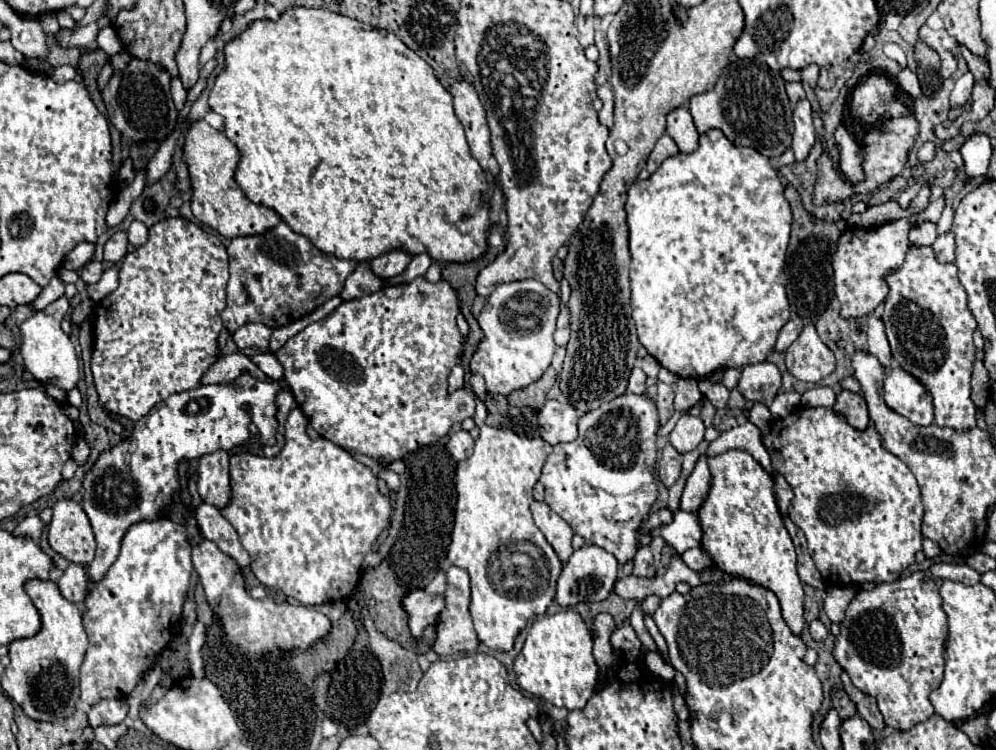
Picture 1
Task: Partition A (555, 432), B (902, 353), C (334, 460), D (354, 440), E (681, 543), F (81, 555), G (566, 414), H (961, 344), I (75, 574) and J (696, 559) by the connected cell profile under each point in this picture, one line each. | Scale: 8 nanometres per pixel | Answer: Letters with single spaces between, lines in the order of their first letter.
A G
B H
C
D
E
F
I
J

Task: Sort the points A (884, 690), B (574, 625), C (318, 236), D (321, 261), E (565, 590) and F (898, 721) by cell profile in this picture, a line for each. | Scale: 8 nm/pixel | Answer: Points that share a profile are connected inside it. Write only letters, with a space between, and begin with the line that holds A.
A F
B
C
D
E

